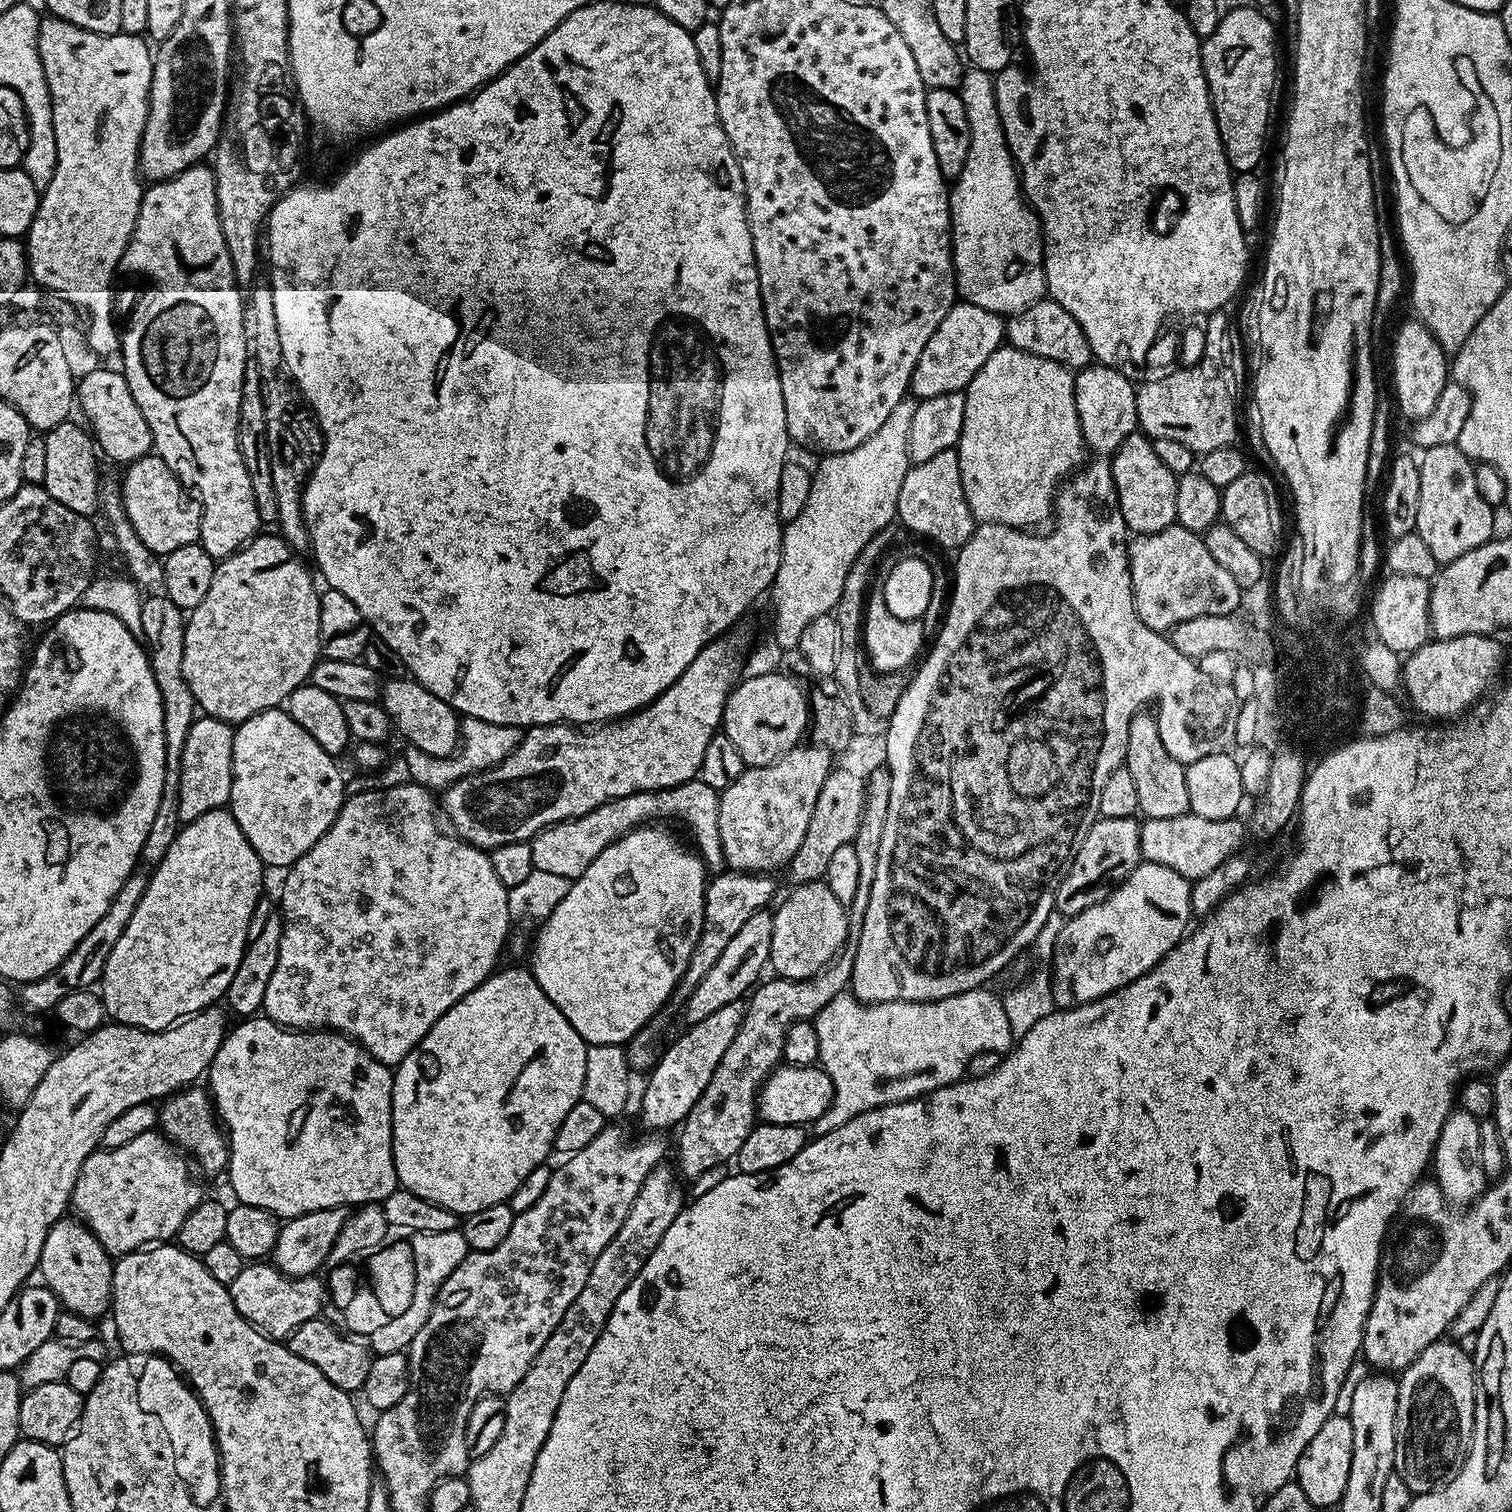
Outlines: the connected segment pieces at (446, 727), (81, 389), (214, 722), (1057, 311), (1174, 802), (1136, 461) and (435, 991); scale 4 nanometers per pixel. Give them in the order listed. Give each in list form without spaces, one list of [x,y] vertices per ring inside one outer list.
[[[388,678],[382,684],[382,703],[390,714],[393,729],[408,739],[411,747],[431,756],[451,756],[460,743],[460,720],[458,713],[442,698],[430,694],[417,680],[411,678]]]
[[[96,368],[93,372],[86,373],[84,377],[79,377],[75,403],[79,411],[81,408],[85,418],[88,419],[87,427],[94,437],[97,449],[103,455],[105,452],[114,463],[127,466],[153,451],[150,426],[146,418],[142,418],[142,410],[138,410],[138,402],[134,402],[134,394],[130,394],[130,386],[126,382],[123,371]]]
[[[197,715],[190,726],[190,734],[186,734],[186,746],[182,746],[178,774],[178,818],[181,825],[194,822],[194,818],[202,818],[202,814],[229,803],[233,754],[233,725],[213,716]]]
[[[1051,298],[1034,302],[1021,312],[1011,313],[1006,320],[1006,340],[1011,347],[1056,360],[1069,370],[1086,368],[1094,360],[1090,342],[1086,334],[1082,334],[1082,326],[1074,322],[1074,314]]]
[[[1137,714],[1130,722],[1124,764],[1134,777],[1140,812],[1147,818],[1178,818],[1183,812],[1189,811],[1186,768],[1174,758],[1170,758],[1170,747],[1160,730],[1157,717],[1144,715]]]
[[[1143,431],[1132,432],[1111,457],[1112,477],[1118,494],[1118,506],[1129,533],[1143,534],[1171,528],[1176,524],[1174,498],[1177,477],[1154,454],[1152,440]]]
[[[411,782],[403,783],[384,790],[366,790],[354,795],[351,793],[345,799],[334,822],[326,830],[326,834],[322,834],[322,838],[318,838],[318,842],[314,842],[314,846],[310,846],[310,850],[306,850],[306,854],[302,854],[302,858],[298,858],[298,862],[294,862],[292,867],[287,869],[285,876],[288,877],[285,878],[284,889],[280,892],[280,904],[278,900],[278,908],[282,913],[284,922],[284,933],[282,934],[282,942],[278,950],[278,966],[274,966],[274,975],[270,977],[270,986],[266,986],[266,998],[264,999],[262,1009],[263,1015],[267,1016],[269,1020],[274,1021],[275,1024],[281,1024],[284,1028],[294,1028],[297,1030],[331,1030],[333,1032],[341,1032],[344,1036],[350,1036],[353,1040],[359,1042],[374,1058],[378,1058],[378,1062],[389,1066],[395,1066],[404,1061],[406,1054],[410,1054],[410,1050],[414,1050],[414,1046],[418,1046],[418,1042],[422,1042],[422,1038],[430,1030],[430,1026],[434,1026],[434,1022],[438,1022],[438,1018],[442,1018],[442,1014],[446,1014],[446,1010],[450,1010],[450,1006],[454,1006],[454,1002],[458,1002],[466,994],[470,994],[470,990],[474,990],[486,977],[497,971],[498,965],[501,963],[501,961],[499,962],[500,951],[506,948],[510,940],[510,935],[508,936],[508,924],[511,925],[513,923],[510,906],[508,905],[508,887],[502,882],[498,882],[498,874],[494,874],[491,855],[483,848],[475,848],[473,844],[467,844],[467,842],[461,840],[459,836],[453,834],[451,831],[445,830],[443,832],[442,829],[438,828],[436,822],[438,808],[437,805],[436,808],[434,806],[433,793],[420,784]]]

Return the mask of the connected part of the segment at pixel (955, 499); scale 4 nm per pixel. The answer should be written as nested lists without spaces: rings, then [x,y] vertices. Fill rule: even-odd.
[[[956,448],[942,450],[942,454],[934,454],[934,458],[909,467],[906,479],[902,481],[902,491],[898,493],[896,514],[899,523],[904,523],[910,531],[920,536],[929,536],[934,543],[944,548],[963,548],[972,537],[974,521],[966,494],[962,490],[960,454]]]

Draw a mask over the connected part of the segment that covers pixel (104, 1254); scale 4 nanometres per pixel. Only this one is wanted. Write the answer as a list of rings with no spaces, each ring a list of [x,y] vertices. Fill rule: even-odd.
[[[61,1218],[48,1231],[46,1242],[40,1255],[39,1275],[44,1275],[43,1283],[57,1296],[67,1311],[80,1316],[100,1318],[109,1311],[112,1303],[112,1265],[109,1249],[97,1238],[95,1231],[79,1219]]]

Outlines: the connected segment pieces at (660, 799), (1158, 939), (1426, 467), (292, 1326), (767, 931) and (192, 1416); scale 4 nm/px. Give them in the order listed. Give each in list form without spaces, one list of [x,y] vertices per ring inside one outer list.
[[[700,779],[687,780],[673,788],[663,788],[657,792],[635,792],[609,804],[590,810],[590,814],[579,816],[577,820],[564,820],[560,824],[552,824],[533,836],[530,843],[534,854],[534,866],[538,870],[547,870],[549,874],[562,874],[562,878],[574,881],[578,879],[610,846],[633,828],[641,827],[645,822],[656,822],[659,816],[677,816],[688,823],[688,828],[700,839],[698,855],[704,861],[707,871],[719,874],[725,871],[722,854],[722,838],[718,835],[718,806],[720,792],[714,786],[706,786]]]
[[[1141,862],[1105,900],[1082,910],[1077,916],[1067,917],[1056,943],[1052,970],[1052,993],[1057,1009],[1089,1004],[1151,970],[1175,944],[1184,939],[1189,927],[1188,919],[1194,916],[1191,890],[1192,884],[1186,877],[1170,870],[1170,866]]]
[[[1460,445],[1430,446],[1423,449],[1418,463],[1422,483],[1418,489],[1418,522],[1415,531],[1434,553],[1437,565],[1454,562],[1493,539],[1492,527],[1496,524],[1493,505],[1488,504],[1482,494],[1478,494],[1473,461],[1462,454]]]
[[[248,1262],[242,1274],[238,1274],[238,1278],[227,1285],[227,1290],[242,1318],[246,1318],[263,1336],[284,1342],[294,1330],[298,1330],[298,1326],[302,1326],[302,1322],[317,1319],[321,1315],[325,1281],[316,1279],[320,1278],[315,1275],[287,1276],[268,1262]]]
[[[768,910],[755,912],[738,929],[738,934],[734,934],[732,941],[726,945],[726,950],[722,950],[722,955],[718,958],[718,962],[714,962],[714,967],[706,973],[706,978],[698,982],[694,994],[690,994],[685,1007],[688,1009],[684,1012],[685,1021],[688,1024],[697,1024],[702,1022],[702,1018],[714,1014],[714,1010],[722,1010],[722,1006],[735,1000],[743,1001],[761,979],[760,971],[769,967],[772,958],[770,942],[773,938],[772,912]]]
[[[150,1356],[138,1368],[136,1393],[140,1396],[140,1405],[151,1413],[156,1412],[162,1422],[162,1430],[166,1430],[166,1438],[170,1438],[170,1446],[174,1450],[174,1470],[178,1470],[178,1478],[182,1478],[189,1490],[200,1488],[199,1499],[205,1505],[221,1499],[220,1491],[220,1451],[216,1449],[216,1435],[212,1433],[212,1423],[196,1397],[196,1393],[186,1383],[175,1364],[162,1356]]]

